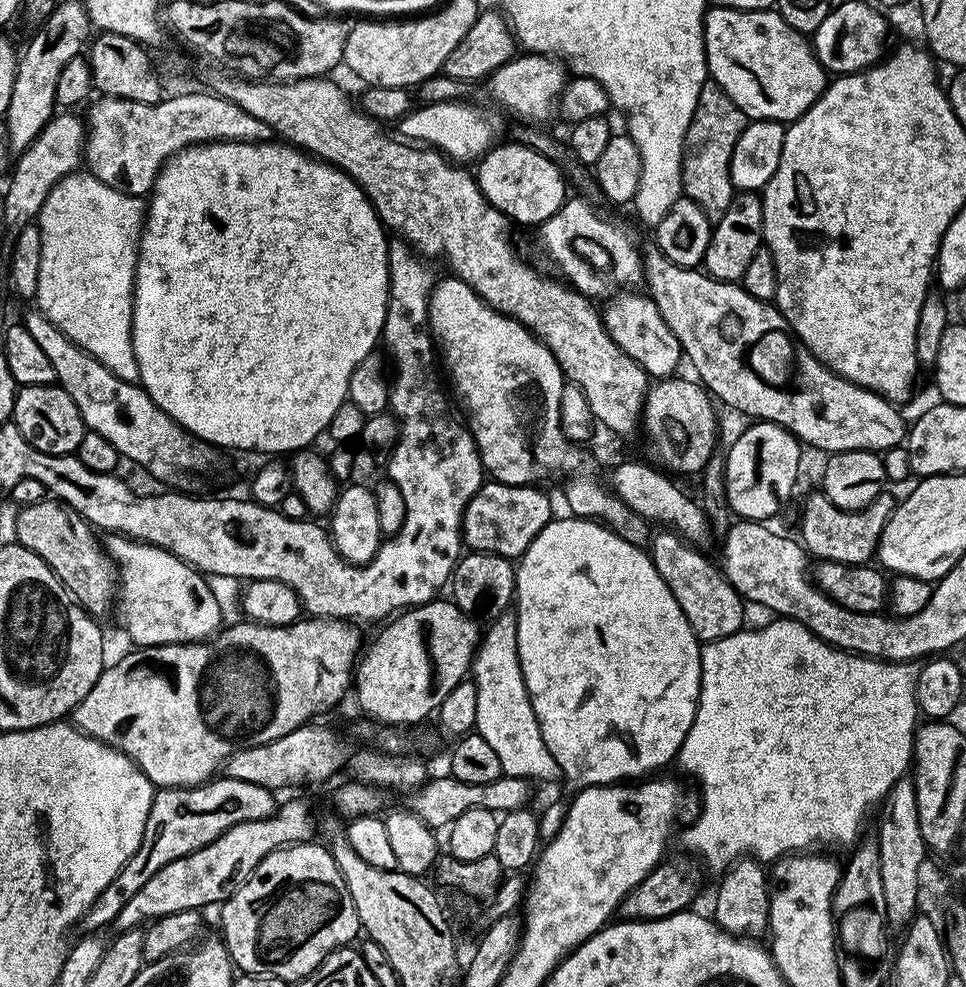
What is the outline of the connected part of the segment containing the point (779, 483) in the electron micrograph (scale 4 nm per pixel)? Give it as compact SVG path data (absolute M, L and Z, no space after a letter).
M771 420L751 425L726 448L725 498L741 520L771 521L771 516L787 502L800 476L802 445L792 433Z

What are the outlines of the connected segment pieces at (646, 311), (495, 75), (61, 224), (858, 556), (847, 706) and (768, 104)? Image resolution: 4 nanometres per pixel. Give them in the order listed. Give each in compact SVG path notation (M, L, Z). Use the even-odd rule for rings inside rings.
M636 291L619 292L615 296L607 299L605 308L602 308L602 319L607 332L620 349L630 357L634 358L642 366L642 370L648 373L652 378L668 378L673 375L672 372L679 366L680 360L682 364L682 353L680 351L680 343L678 338L674 338L674 330L670 330L670 326L666 326L666 318L662 318L662 314L658 314L658 306L652 301L652 297L647 294L636 294Z
M517 54L492 73L492 96L506 111L521 116L524 119L521 121L532 126L544 126L552 115L557 115L560 96L566 83L564 72L565 65L553 57Z
M77 170L62 178L50 190L42 206L38 225L41 232L41 262L34 304L66 338L86 350L102 366L123 380L139 381L140 371L132 345L132 295L136 289L136 263L140 236L144 233L146 204L141 197L118 190L88 170Z
M816 490L810 493L804 500L804 509L800 512L798 539L804 545L804 551L817 561L833 560L843 564L869 563L882 530L898 503L897 497L892 497L890 492L888 490L880 492L878 498L874 498L874 502L870 502L865 508L855 508L852 512L834 506L834 502L830 502L830 498L824 495L823 491Z
M772 618L765 628L752 628L730 634L726 638L709 640L700 649L700 701L696 703L694 722L686 734L678 753L681 764L700 783L700 796L704 805L700 817L681 834L683 851L695 854L705 869L713 868L716 874L733 860L755 858L761 862L775 862L782 856L808 850L811 844L848 844L852 846L862 835L860 827L871 804L879 805L889 790L909 771L912 762L912 738L918 727L916 707L917 665L912 662L890 664L887 660L871 660L869 656L857 656L822 642L802 622Z
M709 7L704 14L704 49L711 83L722 89L753 120L796 120L824 93L830 83L829 73L821 66L809 37L794 30L775 10Z

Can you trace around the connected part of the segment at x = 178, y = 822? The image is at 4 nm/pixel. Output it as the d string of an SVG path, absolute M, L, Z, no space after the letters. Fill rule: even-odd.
M213 778L207 784L195 784L192 788L162 788L152 797L150 814L146 818L146 830L142 834L142 842L138 850L124 864L124 869L102 890L102 894L84 915L82 924L89 933L101 931L103 924L115 925L118 913L166 862L174 862L174 858L182 858L218 838L230 826L240 822L254 822L272 815L274 803L273 793L262 786L254 786L254 782L242 782L227 778Z

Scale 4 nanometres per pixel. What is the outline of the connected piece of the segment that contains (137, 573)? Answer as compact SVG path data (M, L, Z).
M108 534L103 537L102 547L108 554L108 559L118 569L118 595L114 600L114 613L116 612L116 620L120 623L120 628L133 640L136 648L157 648L163 644L193 644L196 640L206 640L210 636L216 635L222 627L220 621L220 600L212 593L212 588L207 584L209 581L205 579L196 569L190 567L185 560L180 560L174 554L170 554L165 548L158 548L153 544L144 544L141 540L130 540L127 536L119 534Z

